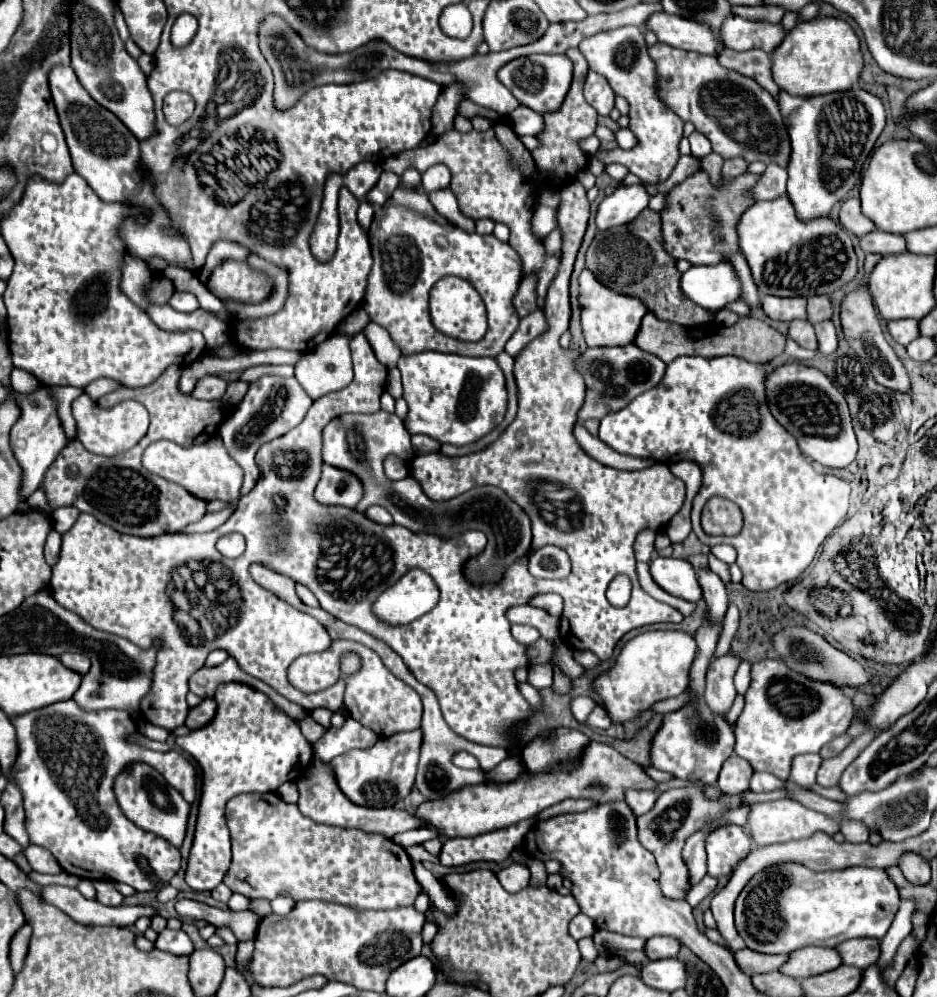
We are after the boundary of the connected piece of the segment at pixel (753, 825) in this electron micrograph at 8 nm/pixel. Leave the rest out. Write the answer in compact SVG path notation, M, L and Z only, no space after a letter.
M783 798L783 800L775 800L775 802L753 804L747 828L759 846L769 846L769 844L777 844L777 842L803 840L803 838L813 836L815 832L825 832L829 836L835 836L841 830L841 822L837 822L825 814L819 814L815 810L809 810L803 804L797 804L795 800Z

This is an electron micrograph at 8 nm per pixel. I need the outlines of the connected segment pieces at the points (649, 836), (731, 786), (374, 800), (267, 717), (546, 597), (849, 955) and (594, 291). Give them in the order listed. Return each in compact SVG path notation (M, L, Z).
M689 784L685 788L677 788L677 790L667 790L663 792L655 806L637 818L637 828L639 828L639 842L655 856L657 866L661 870L661 890L667 898L671 900L685 900L687 892L689 892L689 870L681 858L681 848L685 844L685 840L697 832L697 828L701 828L701 824L707 824L709 820L713 820L713 816L717 816L717 812L721 812L721 808L731 808L741 804L739 796L723 796L721 800L707 800L703 796L703 786L701 784Z
M733 754L723 763L717 788L725 794L741 794L749 788L751 774L753 774L751 764L745 758Z
M421 730L413 732L399 732L389 738L379 738L379 744L375 744L369 750L351 750L341 756L337 756L331 764L337 774L337 784L341 792L357 806L367 806L367 808L389 808L395 806L399 800L403 800L415 782L415 772L417 772L417 762L419 762L419 748L421 748Z
M225 684L217 690L215 702L217 702L217 714L209 722L209 726L203 726L199 730L189 732L183 738L177 738L177 744L183 750L187 750L203 768L203 792L201 792L201 804L199 804L199 820L197 820L195 840L193 840L193 848L191 848L191 856L187 864L187 876L185 876L187 884L193 890L213 890L217 884L221 884L223 876L229 870L231 838L225 826L225 804L229 802L229 798L241 792L269 792L269 788L275 792L283 782L297 780L301 772L305 772L313 756L311 744L301 734L297 722L287 718L279 708L275 708L275 704L265 694L243 684Z
M541 594L541 596L535 596L529 604L547 610L555 618L559 618L561 612L563 612L563 598L559 594Z
M853 938L853 940L845 940L837 946L837 950L841 952L843 964L849 966L857 966L861 970L877 964L879 954L881 954L881 946L877 938Z
M583 270L579 276L579 302L581 302L581 324L583 324L583 336L587 346L627 346L633 344L637 330L641 326L641 318L649 312L643 300L635 296L625 296L619 292L613 292L611 288L605 288L589 270Z

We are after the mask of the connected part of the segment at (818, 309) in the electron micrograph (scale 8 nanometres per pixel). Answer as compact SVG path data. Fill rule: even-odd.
M813 296L813 298L809 298L807 316L809 316L811 324L817 324L821 320L829 320L833 316L831 298L829 296Z

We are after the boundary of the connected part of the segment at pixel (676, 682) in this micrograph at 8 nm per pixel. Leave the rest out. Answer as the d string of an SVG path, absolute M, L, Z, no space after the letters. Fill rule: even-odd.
M677 630L643 632L631 638L623 646L615 664L593 680L593 692L603 700L611 722L629 722L641 712L651 710L655 702L685 692L689 686L689 672L695 658L697 644L693 636Z

